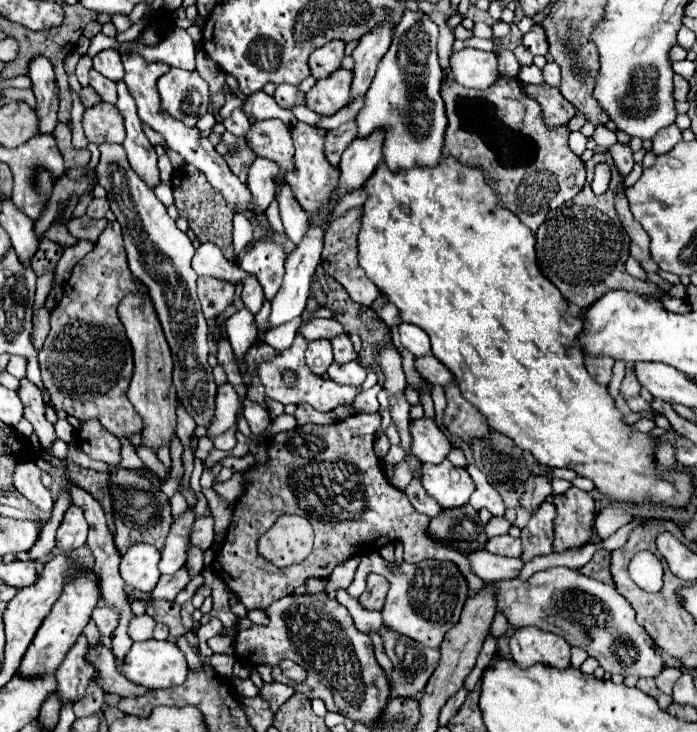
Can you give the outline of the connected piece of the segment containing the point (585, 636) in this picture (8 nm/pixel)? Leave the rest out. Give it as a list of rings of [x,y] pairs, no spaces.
[[[550,568],[536,572],[526,582],[502,580],[492,582],[496,588],[498,610],[502,610],[514,628],[536,626],[546,632],[564,636],[570,646],[578,646],[596,658],[610,674],[622,676],[658,676],[662,670],[662,656],[656,652],[648,632],[638,626],[634,610],[614,586],[592,580],[572,568]]]

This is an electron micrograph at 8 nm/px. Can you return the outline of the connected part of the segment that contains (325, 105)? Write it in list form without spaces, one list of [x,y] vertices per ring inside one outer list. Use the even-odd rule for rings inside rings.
[[[338,68],[330,76],[316,80],[312,90],[308,92],[308,108],[318,114],[330,116],[344,108],[350,100],[352,88],[352,70]]]

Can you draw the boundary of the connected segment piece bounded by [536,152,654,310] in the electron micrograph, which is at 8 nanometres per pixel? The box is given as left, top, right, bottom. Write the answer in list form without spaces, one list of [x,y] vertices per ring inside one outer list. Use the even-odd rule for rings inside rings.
[[[610,152],[595,154],[586,162],[586,184],[584,188],[562,208],[550,210],[550,216],[536,232],[536,254],[542,274],[562,292],[568,304],[576,310],[584,310],[588,304],[604,296],[608,290],[622,288],[628,292],[652,296],[654,284],[632,278],[626,272],[626,260],[630,256],[630,238],[622,228],[618,212],[614,208],[616,186],[624,182],[624,177],[616,170]],[[601,162],[609,165],[612,172],[610,188],[596,196],[590,190],[590,180],[594,176],[595,166]]]

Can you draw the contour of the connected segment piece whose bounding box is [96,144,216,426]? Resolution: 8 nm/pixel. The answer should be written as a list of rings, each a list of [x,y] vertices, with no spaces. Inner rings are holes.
[[[102,144],[98,150],[100,162],[96,164],[96,178],[108,194],[110,210],[122,224],[130,272],[148,288],[170,344],[174,356],[174,386],[178,392],[178,402],[186,408],[198,426],[204,426],[214,412],[216,382],[208,364],[208,324],[196,296],[198,274],[190,266],[196,248],[192,246],[190,238],[178,230],[176,220],[168,216],[164,204],[154,196],[148,184],[134,172],[122,144]]]

